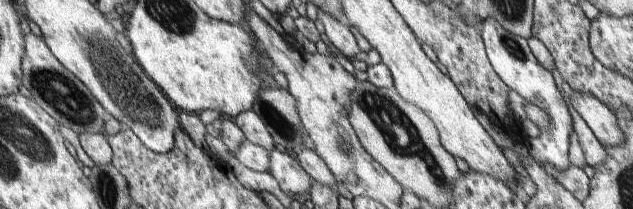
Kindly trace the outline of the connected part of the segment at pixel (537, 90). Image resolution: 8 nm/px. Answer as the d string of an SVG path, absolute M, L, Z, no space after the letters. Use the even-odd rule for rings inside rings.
M493 18L484 21L481 28L487 47L487 55L494 70L511 90L526 98L530 104L533 104L540 112L545 114L543 128L536 126L539 133L536 138L530 139L528 143L529 155L540 167L545 162L556 170L567 169L570 163L568 157L566 157L566 151L568 151L568 135L570 135L570 131L573 131L572 119L570 119L568 109L566 109L566 105L562 101L558 89L556 89L552 73L536 61L528 48L526 38L508 32Z

